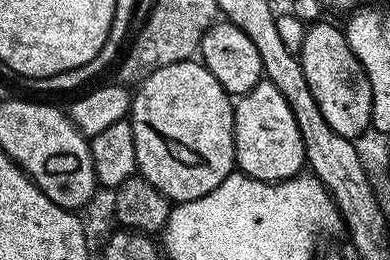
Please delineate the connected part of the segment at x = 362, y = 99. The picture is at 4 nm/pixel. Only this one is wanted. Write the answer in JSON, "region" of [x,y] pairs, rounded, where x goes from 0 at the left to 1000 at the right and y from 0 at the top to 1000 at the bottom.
{"region":[[[815,77],[785,112],[777,138],[777,185],[767,200],[777,277],[787,277],[787,323],[797,323],[797,354],[808,369],[808,388],[828,427],[828,450],[836,454],[838,477],[869,508],[869,523],[882,531],[923,535],[923,515],[949,496],[951,458],[956,450],[956,342],[946,319],[946,296],[936,285],[926,238],[910,215],[897,150],[864,100],[851,100],[836,77]]]}

